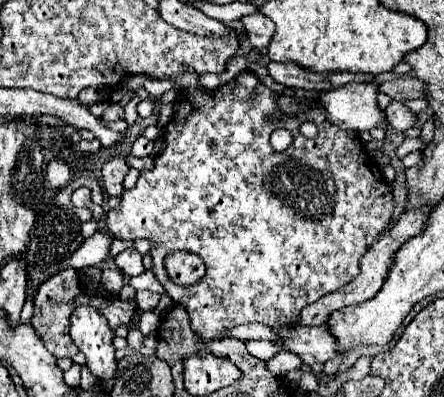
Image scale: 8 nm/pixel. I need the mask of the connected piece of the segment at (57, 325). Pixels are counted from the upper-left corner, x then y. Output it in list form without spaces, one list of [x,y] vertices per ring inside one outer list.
[[[68,268],[62,270],[58,274],[54,274],[52,278],[48,278],[48,282],[44,282],[44,286],[38,288],[36,296],[34,296],[34,316],[32,316],[32,326],[36,328],[38,336],[44,340],[46,348],[56,354],[56,358],[74,358],[78,354],[76,344],[72,344],[72,336],[68,334],[68,326],[70,326],[70,316],[72,310],[76,308],[74,298],[80,294],[80,286],[78,286],[78,272]]]

